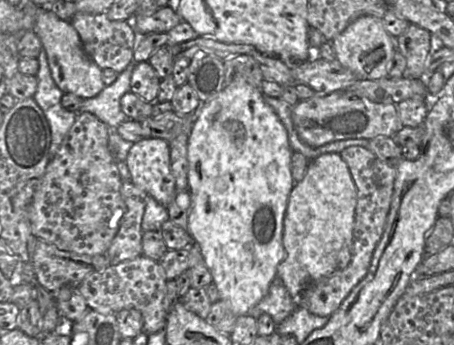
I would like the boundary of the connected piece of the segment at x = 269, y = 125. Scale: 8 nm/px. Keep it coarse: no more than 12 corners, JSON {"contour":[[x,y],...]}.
{"contour":[[258,87],[194,111],[188,234],[238,317],[285,256],[292,149]]}

